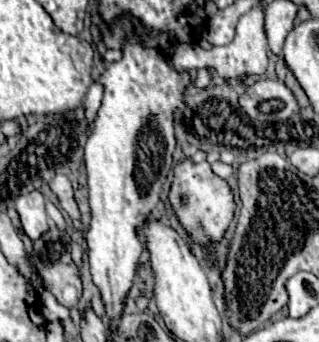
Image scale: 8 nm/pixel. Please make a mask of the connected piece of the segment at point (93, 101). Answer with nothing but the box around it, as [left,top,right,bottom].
[84,82,104,122]

